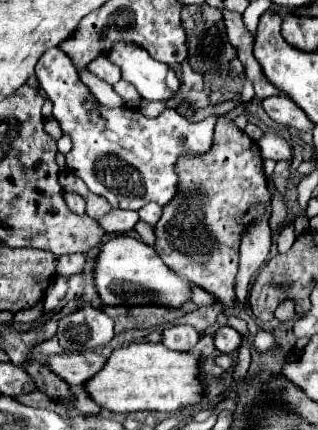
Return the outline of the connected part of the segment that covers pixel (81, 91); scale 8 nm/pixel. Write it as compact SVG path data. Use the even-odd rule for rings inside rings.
M50 48L42 54L42 58L36 64L36 78L40 88L54 102L54 118L60 124L62 134L72 138L72 150L66 154L68 170L74 176L82 178L84 182L90 182L90 192L104 196L114 208L138 210L146 202L158 202L160 206L164 206L176 194L176 174L174 174L176 158L182 152L192 154L206 152L212 144L212 130L216 124L216 116L208 116L202 122L188 122L172 108L166 108L158 118L146 118L138 108L102 106L94 98L90 88L80 82L72 60L68 60L68 54L64 54L60 48ZM180 136L186 136L186 140L182 142Z

